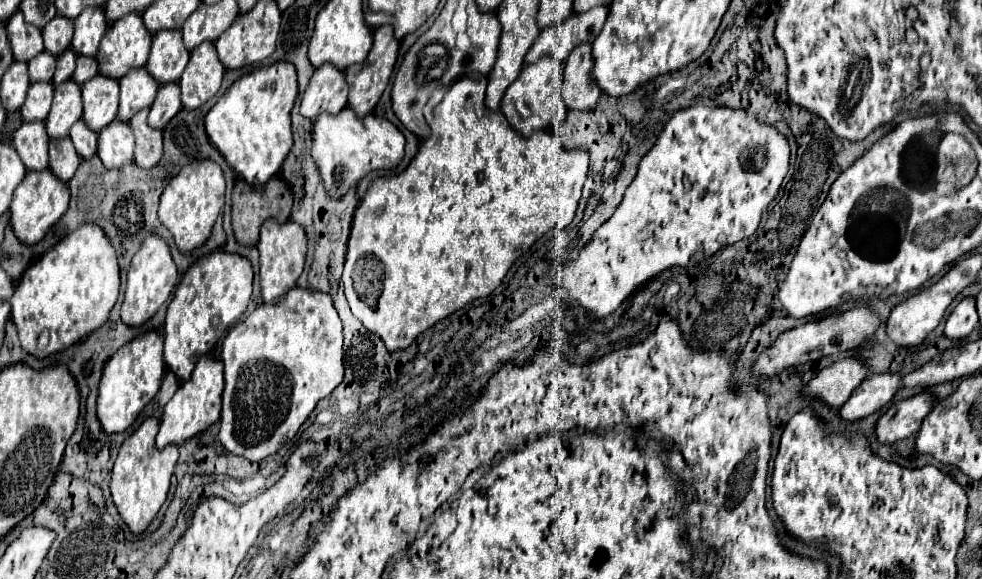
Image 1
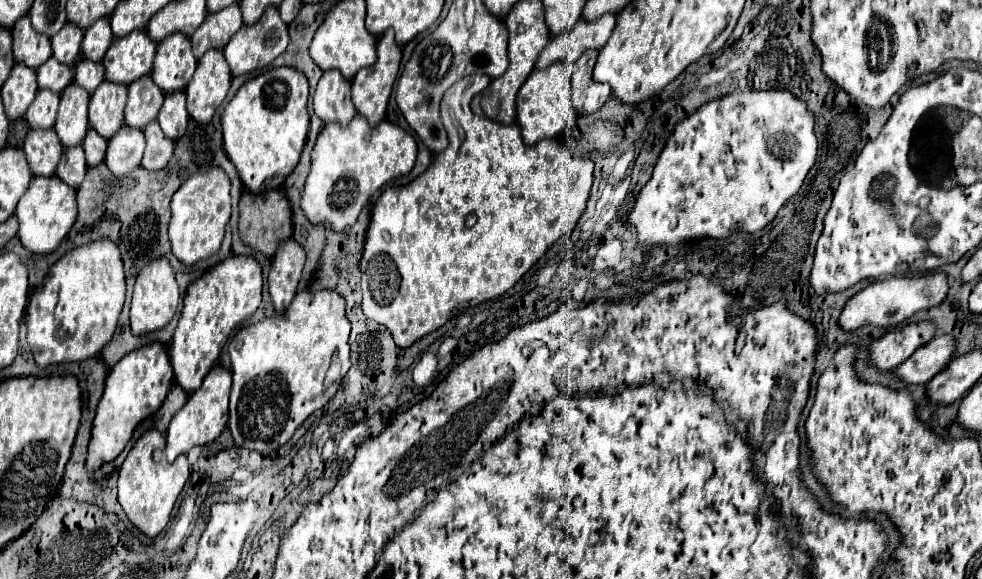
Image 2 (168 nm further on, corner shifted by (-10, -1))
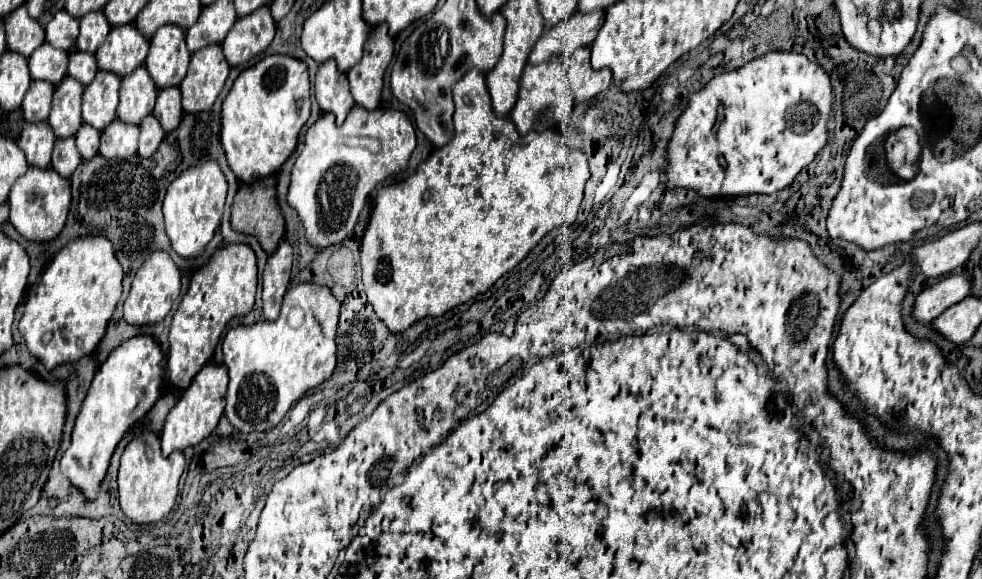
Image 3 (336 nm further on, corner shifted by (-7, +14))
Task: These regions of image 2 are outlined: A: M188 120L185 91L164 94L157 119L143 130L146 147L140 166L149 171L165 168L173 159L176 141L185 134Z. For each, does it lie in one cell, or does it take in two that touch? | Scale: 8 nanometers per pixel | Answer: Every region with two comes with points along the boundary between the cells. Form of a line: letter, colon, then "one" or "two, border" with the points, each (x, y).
A: two, border (157, 119), (160, 130), (175, 141)

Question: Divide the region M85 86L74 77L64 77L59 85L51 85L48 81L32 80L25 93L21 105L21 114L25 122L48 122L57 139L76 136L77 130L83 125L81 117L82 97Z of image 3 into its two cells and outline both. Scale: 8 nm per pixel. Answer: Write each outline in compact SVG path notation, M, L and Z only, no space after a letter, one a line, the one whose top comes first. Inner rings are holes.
M70 76L55 86L47 122L57 139L76 136L83 125L81 106L84 89L81 81Z
M32 80L20 108L26 123L47 122L54 88L55 86L48 81Z

